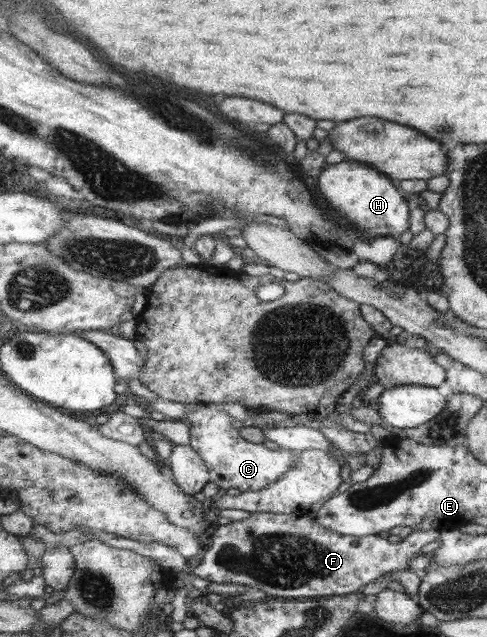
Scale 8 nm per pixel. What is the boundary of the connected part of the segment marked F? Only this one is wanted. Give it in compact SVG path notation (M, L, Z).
M256 512L251 513L246 519L225 526L215 526L209 545L201 555L201 562L192 569L192 573L220 584L245 584L259 588L273 598L305 599L353 595L367 584L377 581L382 575L408 568L410 560L424 555L420 550L432 540L438 540L440 535L441 532L436 530L412 531L405 539L394 543L378 535L358 538L358 536L344 536L340 532L332 532L320 525L315 516L308 514Z

